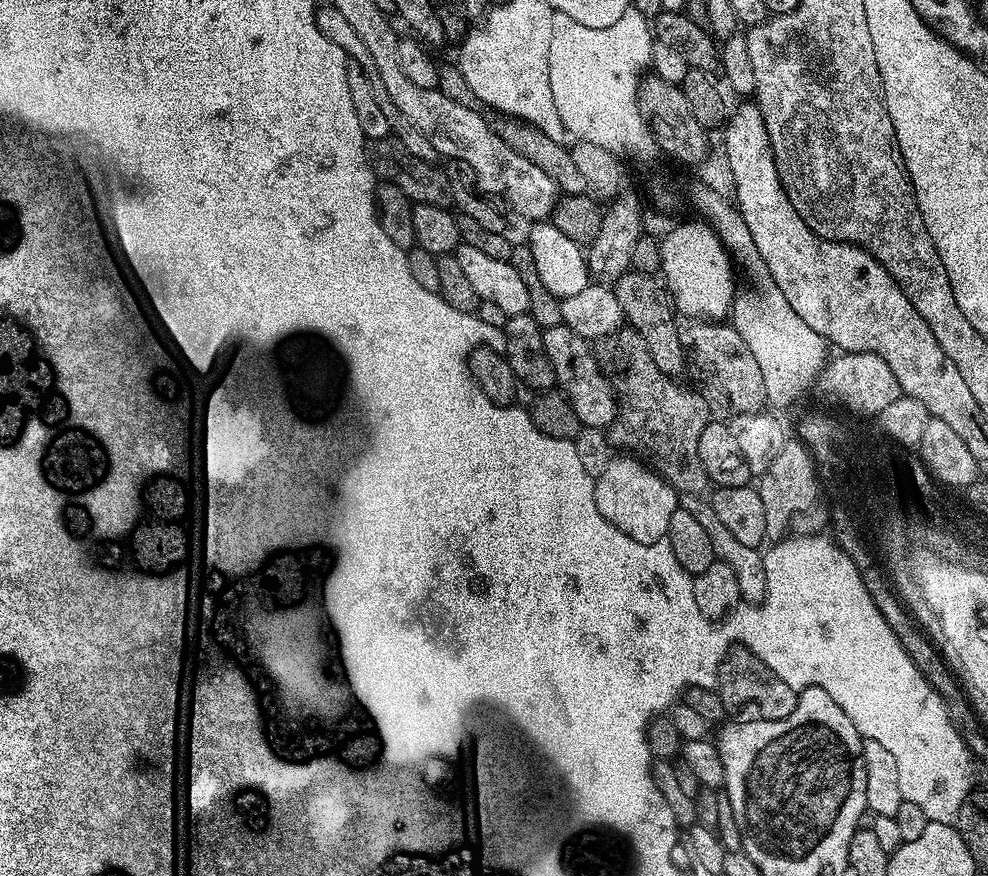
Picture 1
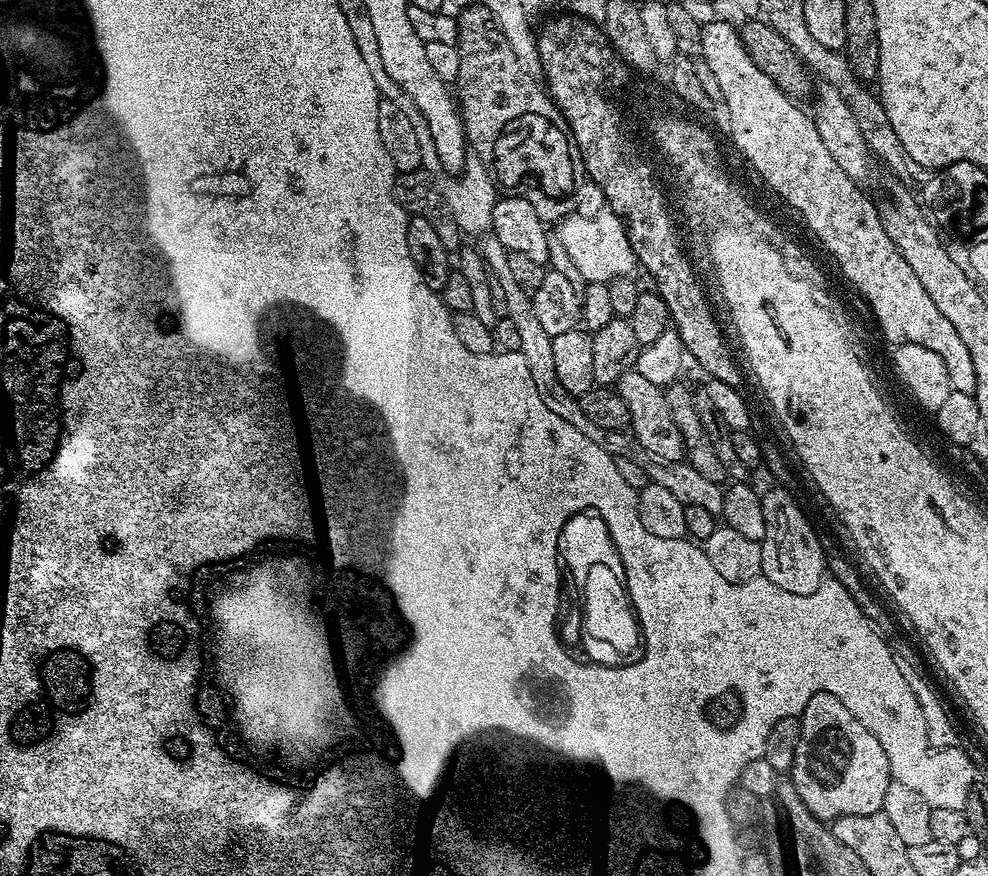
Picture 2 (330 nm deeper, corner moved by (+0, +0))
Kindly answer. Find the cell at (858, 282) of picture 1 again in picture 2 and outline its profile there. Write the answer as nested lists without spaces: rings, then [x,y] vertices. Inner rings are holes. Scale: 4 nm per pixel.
[[[720,18],[718,23],[703,25],[702,39],[704,39],[704,53],[708,55],[708,64],[712,64],[712,72],[720,76],[720,88],[724,88],[724,96],[728,96],[728,108],[732,112],[732,128],[736,128],[736,144],[752,156],[752,164],[812,220],[812,228],[828,240],[828,248],[840,256],[840,264],[844,264],[844,272],[868,292],[868,300],[876,304],[876,312],[880,312],[880,324],[884,324],[884,332],[888,336],[896,336],[896,340],[920,340],[920,346],[928,344],[961,344],[962,338],[958,335],[958,330],[954,330],[954,325],[934,306],[930,294],[926,294],[922,282],[918,282],[918,274],[902,258],[898,246],[890,242],[890,234],[886,234],[884,229],[884,218],[881,209],[876,209],[872,205],[870,197],[864,193],[865,189],[856,184],[844,171],[834,162],[834,157],[830,150],[826,150],[826,145],[822,143],[822,138],[818,135],[816,124],[807,111],[804,112],[797,101],[791,100],[789,96],[779,88],[746,54],[746,46],[742,46],[737,25],[728,24],[727,19]]]

